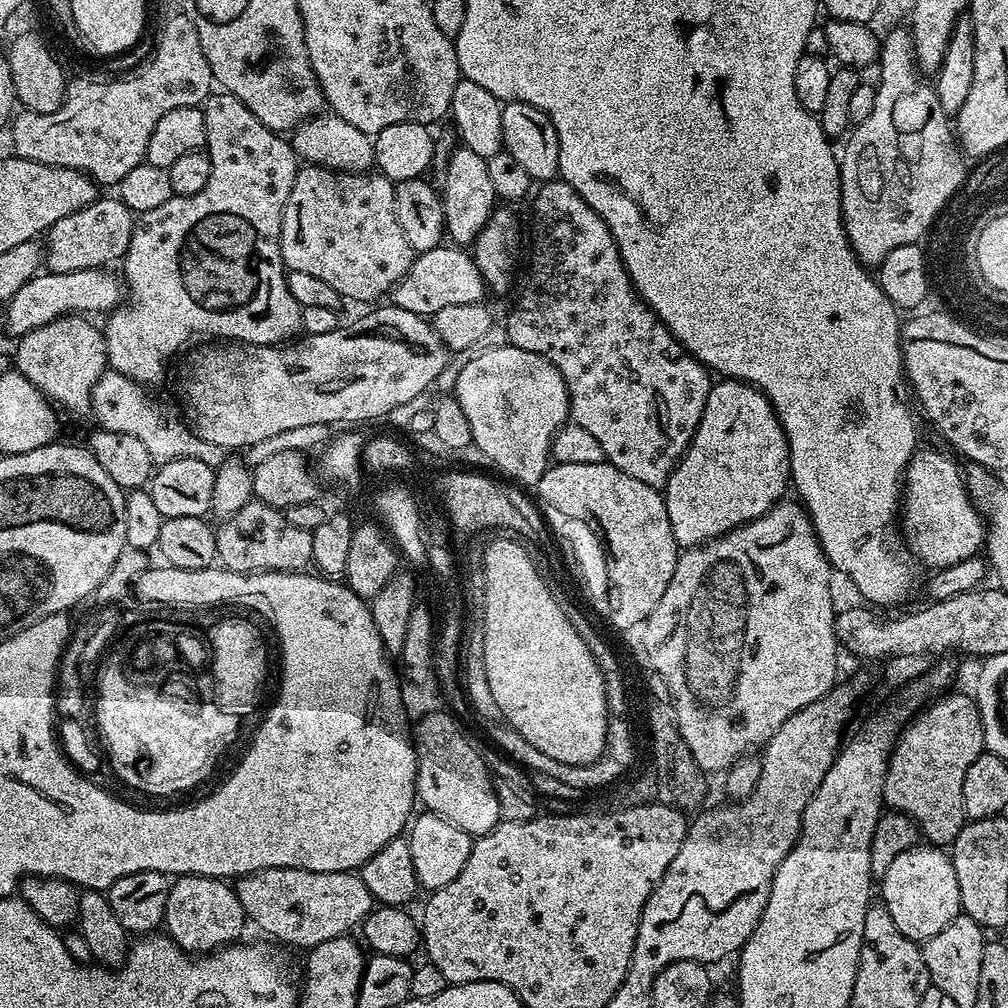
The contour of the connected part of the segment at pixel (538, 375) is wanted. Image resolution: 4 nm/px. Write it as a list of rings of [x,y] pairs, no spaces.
[[[503,347],[488,348],[485,352],[477,351],[473,360],[466,361],[456,376],[454,395],[462,406],[462,414],[466,414],[466,422],[470,422],[472,444],[480,447],[481,454],[486,459],[493,460],[510,479],[535,486],[550,466],[553,436],[569,419],[568,391],[564,386],[564,379],[549,360],[521,348]]]

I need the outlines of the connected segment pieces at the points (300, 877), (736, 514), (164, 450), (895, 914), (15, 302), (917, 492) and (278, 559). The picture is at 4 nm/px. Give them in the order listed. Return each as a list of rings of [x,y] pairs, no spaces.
[[[264,868],[261,872],[251,872],[235,881],[234,895],[242,906],[245,917],[252,920],[264,932],[269,932],[284,944],[307,950],[326,942],[335,936],[351,933],[352,927],[359,925],[372,911],[374,898],[366,890],[355,871],[351,872],[311,872],[301,868]]]
[[[724,378],[713,383],[694,438],[662,489],[677,545],[681,549],[694,548],[697,544],[706,544],[725,532],[731,532],[739,524],[757,520],[779,503],[787,493],[784,491],[789,491],[789,488],[788,439],[772,404],[760,389],[742,380]]]
[[[105,374],[92,384],[90,416],[100,423],[97,425],[103,431],[134,434],[134,438],[138,438],[138,442],[142,442],[142,446],[146,446],[146,450],[157,465],[178,458],[198,458],[207,464],[219,465],[222,459],[221,449],[207,444],[204,440],[199,440],[187,423],[163,416],[154,405],[148,402],[148,396],[144,392],[147,391],[144,391],[141,385],[133,380],[126,380],[123,376],[115,374]]]
[[[927,842],[902,850],[902,854],[886,866],[884,875],[878,880],[878,896],[886,910],[890,910],[894,926],[898,926],[906,938],[917,942],[928,940],[962,912],[951,855],[943,847]]]
[[[87,268],[70,274],[50,271],[37,274],[30,282],[23,284],[18,294],[14,294],[8,301],[4,324],[12,338],[19,338],[30,330],[38,330],[38,326],[46,326],[46,322],[54,322],[59,316],[93,314],[92,312],[107,314],[122,300],[122,284],[117,277],[116,280],[104,268]]]
[[[917,450],[912,453],[906,469],[906,483],[902,488],[902,520],[903,516],[908,548],[922,563],[929,564],[929,569],[949,568],[960,560],[977,555],[984,548],[986,524],[968,498],[961,469],[938,452]]]
[[[255,498],[215,529],[219,563],[231,572],[298,572],[312,564],[312,533],[290,526],[283,511]]]

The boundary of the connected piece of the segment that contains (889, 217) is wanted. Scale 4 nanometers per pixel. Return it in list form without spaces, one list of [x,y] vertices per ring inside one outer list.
[[[894,27],[883,37],[878,57],[881,84],[876,88],[874,110],[870,110],[870,118],[851,129],[844,156],[842,152],[838,160],[844,232],[848,236],[848,245],[865,266],[878,266],[890,250],[903,244],[917,243],[921,239],[919,236],[935,225],[937,217],[960,192],[966,179],[965,157],[958,147],[950,117],[942,110],[935,87],[920,81],[918,61],[913,55],[912,34],[907,27],[902,27]]]

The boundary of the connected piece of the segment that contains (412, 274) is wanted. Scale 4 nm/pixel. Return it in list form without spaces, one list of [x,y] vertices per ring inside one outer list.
[[[441,246],[421,252],[413,259],[408,273],[392,289],[390,300],[395,307],[410,310],[410,314],[431,318],[445,306],[478,304],[485,299],[484,296],[484,279],[471,255],[460,246]]]

